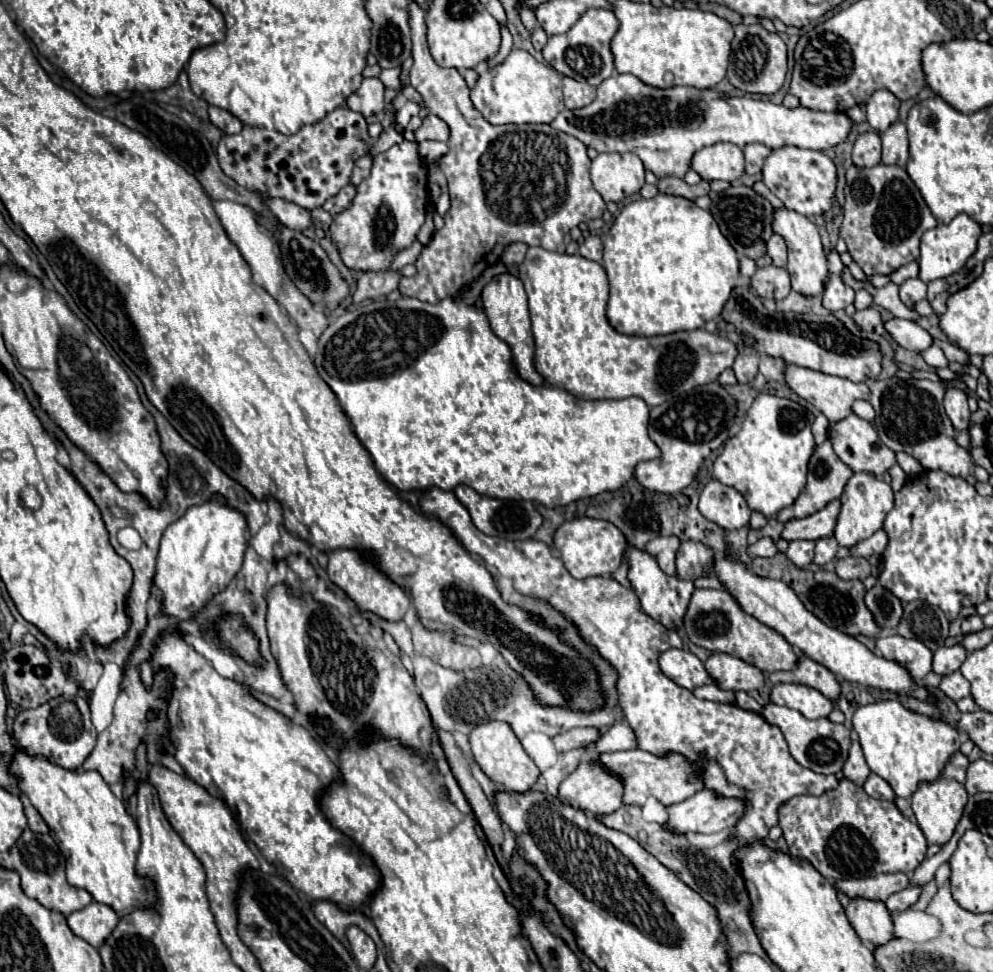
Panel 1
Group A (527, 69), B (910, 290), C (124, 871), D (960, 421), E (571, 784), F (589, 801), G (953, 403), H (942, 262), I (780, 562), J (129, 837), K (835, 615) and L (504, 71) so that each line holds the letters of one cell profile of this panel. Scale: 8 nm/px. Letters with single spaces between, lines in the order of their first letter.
A L
B
C J
D G
E F
H
I K

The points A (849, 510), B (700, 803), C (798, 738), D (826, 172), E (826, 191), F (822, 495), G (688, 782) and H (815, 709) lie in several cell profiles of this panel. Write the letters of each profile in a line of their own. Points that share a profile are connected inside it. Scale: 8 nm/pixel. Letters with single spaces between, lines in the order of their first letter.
A
B
C
D E
F
G
H

